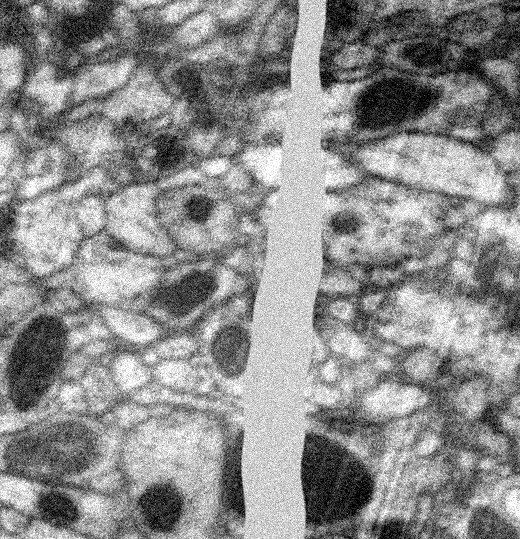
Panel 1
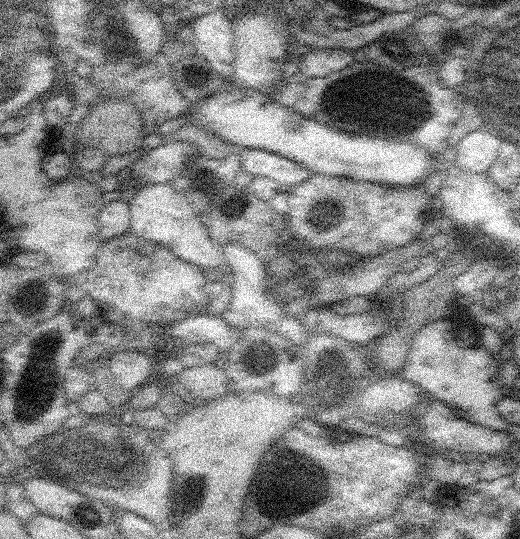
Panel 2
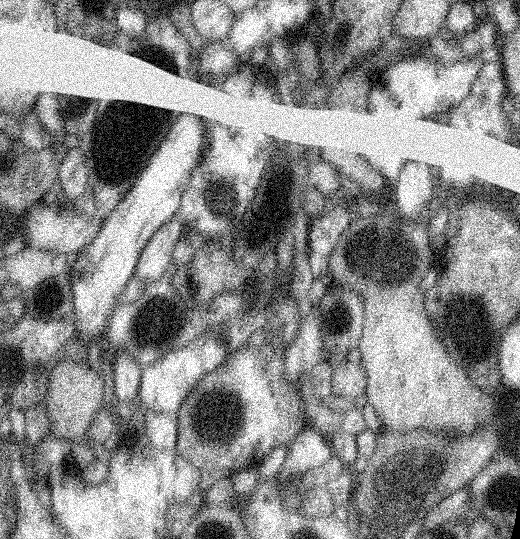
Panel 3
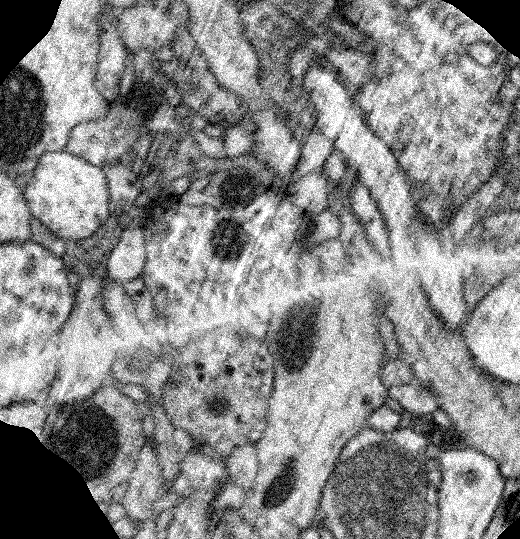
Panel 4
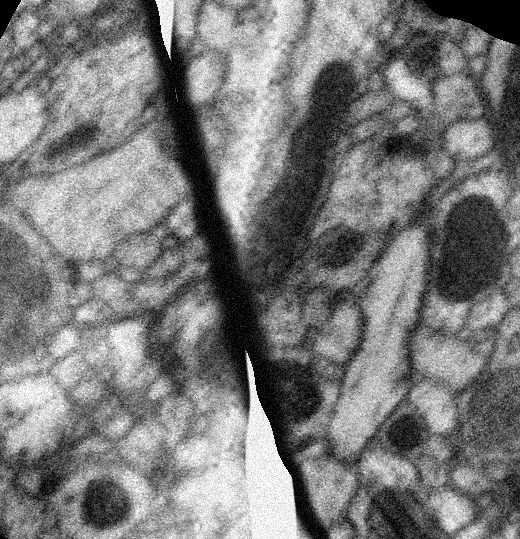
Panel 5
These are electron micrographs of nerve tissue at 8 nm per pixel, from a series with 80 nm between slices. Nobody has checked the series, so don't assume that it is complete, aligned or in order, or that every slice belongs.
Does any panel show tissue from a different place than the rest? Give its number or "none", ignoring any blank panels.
4

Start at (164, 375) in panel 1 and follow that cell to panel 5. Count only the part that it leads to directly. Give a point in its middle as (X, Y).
(138, 249)

